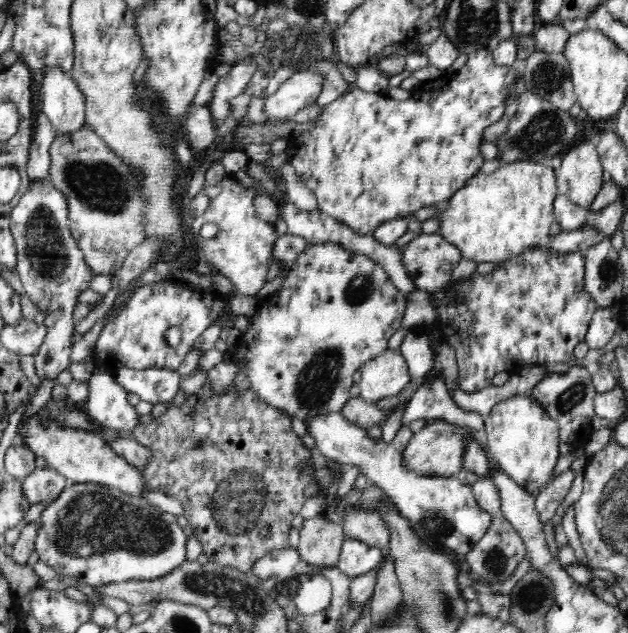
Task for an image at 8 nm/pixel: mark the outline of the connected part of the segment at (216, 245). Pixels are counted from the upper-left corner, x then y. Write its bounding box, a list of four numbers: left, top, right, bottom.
[190,176,278,296]

